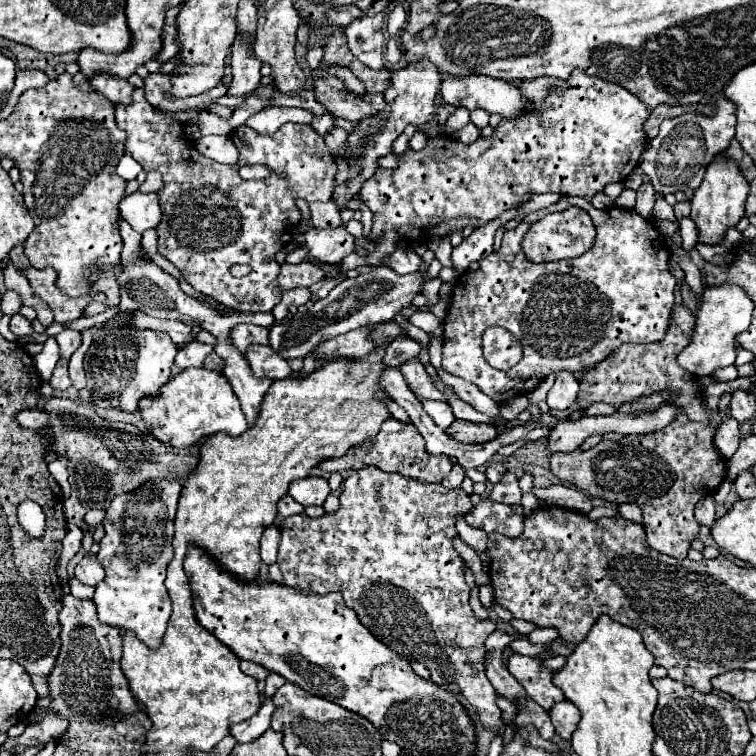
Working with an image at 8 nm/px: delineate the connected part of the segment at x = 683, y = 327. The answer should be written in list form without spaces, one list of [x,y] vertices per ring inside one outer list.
[[[679,305],[673,311],[673,325],[665,333],[665,339],[645,345],[621,345],[581,379],[577,401],[605,401],[609,405],[621,405],[641,395],[649,395],[651,391],[679,391],[679,395],[669,399],[681,407],[681,413],[673,423],[647,435],[629,435],[621,441],[601,441],[587,451],[577,447],[569,453],[553,453],[549,459],[549,471],[555,477],[577,485],[589,497],[601,497],[617,505],[637,503],[645,519],[647,545],[675,559],[685,559],[689,543],[699,535],[699,523],[693,515],[697,501],[705,495],[713,495],[725,479],[723,457],[713,445],[715,427],[721,419],[705,407],[699,379],[683,371],[675,361],[691,341],[693,325],[695,315]]]

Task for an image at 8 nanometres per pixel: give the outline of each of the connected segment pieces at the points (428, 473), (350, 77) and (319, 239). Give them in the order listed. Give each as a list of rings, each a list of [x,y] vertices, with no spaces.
[[[393,417],[385,419],[385,423],[381,425],[381,431],[377,433],[375,439],[369,439],[369,443],[361,443],[361,447],[351,447],[345,457],[321,461],[317,467],[321,471],[333,473],[333,471],[349,471],[349,469],[357,471],[367,465],[375,465],[383,471],[397,471],[401,475],[415,477],[415,479],[427,481],[427,483],[439,483],[453,467],[453,463],[447,455],[433,455],[425,449],[425,441],[413,423],[401,423]]]
[[[333,65],[333,67],[329,67],[329,75],[339,77],[339,79],[343,81],[345,89],[349,89],[351,93],[355,93],[355,95],[365,95],[365,87],[363,87],[361,81],[351,73],[351,69],[341,67],[341,65]]]
[[[309,227],[309,231],[305,233],[305,243],[313,259],[329,265],[341,263],[355,249],[353,235],[345,227],[333,227],[333,229]]]

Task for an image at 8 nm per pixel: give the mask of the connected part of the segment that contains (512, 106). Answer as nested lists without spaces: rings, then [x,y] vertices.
[[[447,75],[441,85],[441,95],[449,105],[467,107],[469,111],[483,107],[501,117],[515,117],[529,107],[515,85],[487,75],[469,75],[461,79]]]

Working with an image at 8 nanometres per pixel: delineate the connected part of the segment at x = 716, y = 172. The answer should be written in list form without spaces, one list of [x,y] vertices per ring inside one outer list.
[[[719,155],[717,159],[713,159],[713,163],[709,163],[709,171],[705,173],[703,183],[697,187],[691,199],[691,219],[695,221],[701,233],[699,237],[701,243],[715,245],[721,241],[721,237],[731,225],[737,225],[737,221],[745,215],[747,191],[749,191],[749,183],[737,161],[733,161],[727,155]]]

